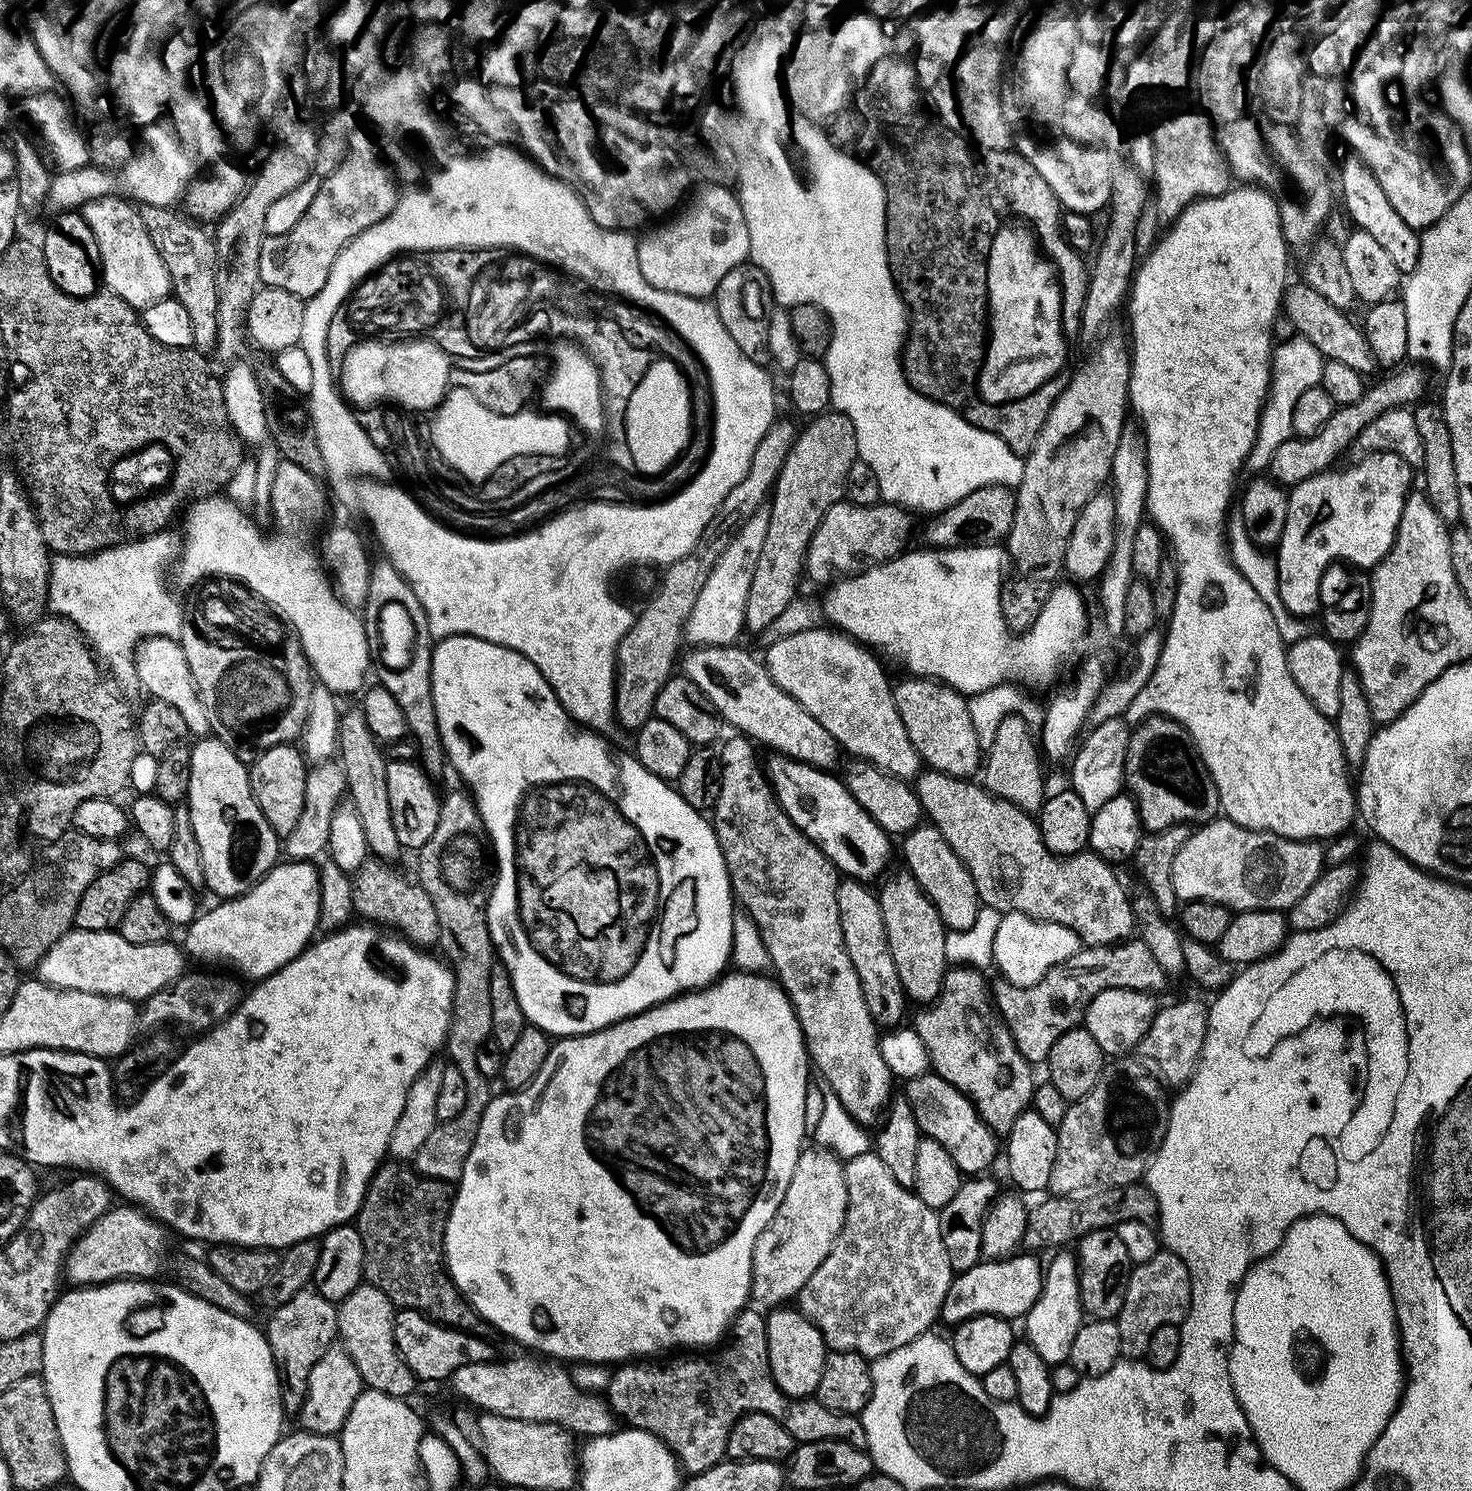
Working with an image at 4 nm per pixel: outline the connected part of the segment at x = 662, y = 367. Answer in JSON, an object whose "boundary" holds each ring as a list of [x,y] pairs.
{"boundary":[[[679,363],[658,364],[652,371],[648,372],[648,379],[644,384],[639,384],[638,396],[631,399],[631,413],[628,415],[626,425],[626,435],[630,437],[630,444],[635,451],[637,464],[640,464],[641,470],[660,468],[680,448],[683,444],[684,436],[687,435],[688,410],[693,401],[690,399],[690,393],[686,390],[685,373],[680,373],[681,365]]]}

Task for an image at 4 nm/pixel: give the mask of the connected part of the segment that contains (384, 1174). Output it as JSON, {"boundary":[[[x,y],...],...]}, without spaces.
{"boundary":[[[384,1162],[377,1168],[372,1176],[371,1182],[364,1195],[363,1202],[360,1203],[360,1211],[354,1217],[354,1226],[358,1230],[358,1234],[362,1238],[362,1250],[364,1251],[364,1280],[369,1284],[378,1286],[378,1290],[382,1290],[382,1294],[386,1294],[386,1298],[390,1298],[390,1302],[396,1305],[397,1309],[409,1308],[415,1312],[420,1312],[426,1319],[433,1320],[439,1324],[445,1324],[448,1328],[457,1327],[456,1308],[469,1307],[468,1299],[464,1294],[456,1288],[456,1281],[448,1274],[448,1265],[444,1262],[444,1231],[448,1225],[448,1215],[452,1209],[454,1199],[454,1188],[447,1180],[435,1180],[429,1176],[419,1175],[415,1167],[409,1166],[404,1162]]]}

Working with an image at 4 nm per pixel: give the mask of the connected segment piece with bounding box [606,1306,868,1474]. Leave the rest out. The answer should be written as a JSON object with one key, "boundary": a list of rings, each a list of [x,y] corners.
{"boundary":[[[745,1306],[741,1308],[736,1317],[733,1318],[730,1331],[727,1333],[726,1339],[719,1345],[718,1351],[709,1351],[707,1354],[688,1354],[685,1360],[668,1360],[665,1364],[650,1364],[654,1362],[624,1362],[615,1369],[616,1372],[608,1380],[608,1393],[606,1393],[606,1399],[608,1401],[608,1407],[611,1408],[613,1416],[619,1418],[627,1427],[637,1428],[640,1431],[648,1431],[652,1435],[656,1435],[673,1454],[676,1456],[676,1460],[681,1469],[685,1473],[695,1474],[710,1470],[711,1467],[718,1464],[722,1457],[728,1450],[728,1435],[730,1430],[734,1426],[734,1422],[738,1422],[738,1418],[742,1418],[746,1414],[751,1412],[761,1412],[762,1414],[770,1414],[770,1418],[774,1418],[778,1422],[782,1422],[782,1426],[786,1426],[786,1430],[790,1433],[793,1441],[801,1444],[822,1442],[824,1439],[838,1439],[845,1440],[855,1448],[867,1449],[868,1439],[866,1438],[866,1430],[864,1429],[864,1423],[861,1422],[859,1415],[851,1416],[845,1412],[835,1412],[830,1410],[826,1406],[822,1406],[822,1402],[815,1398],[805,1398],[803,1396],[788,1396],[786,1393],[780,1391],[778,1382],[774,1382],[774,1374],[770,1370],[770,1358],[768,1357],[768,1339],[766,1338],[766,1326],[768,1321],[765,1313],[756,1306]]]}

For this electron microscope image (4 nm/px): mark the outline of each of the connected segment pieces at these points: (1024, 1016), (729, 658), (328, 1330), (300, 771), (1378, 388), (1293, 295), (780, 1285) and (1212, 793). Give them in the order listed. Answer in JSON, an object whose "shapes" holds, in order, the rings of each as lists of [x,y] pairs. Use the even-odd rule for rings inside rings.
{"shapes":[[[[1129,938],[1118,944],[1097,944],[1095,946],[1081,947],[1080,951],[1075,952],[1070,958],[1066,958],[1058,966],[1054,966],[1048,973],[1045,974],[1042,979],[1034,986],[1014,986],[1009,980],[1003,978],[997,979],[997,984],[993,983],[990,988],[990,995],[996,1005],[997,1012],[1000,1013],[1001,1018],[1004,1020],[1004,1025],[1010,1030],[1010,1034],[1014,1038],[1014,1042],[1018,1046],[1018,1050],[1028,1060],[1028,1063],[1033,1066],[1043,1065],[1048,1059],[1050,1054],[1050,1046],[1054,1046],[1054,1042],[1058,1042],[1058,1038],[1062,1038],[1062,1034],[1066,1034],[1070,1029],[1077,1027],[1083,1021],[1084,1011],[1090,1006],[1090,1002],[1094,998],[1098,998],[1098,994],[1102,994],[1102,990],[1118,990],[1119,988],[1125,988],[1126,990],[1138,990],[1139,992],[1151,992],[1153,994],[1160,994],[1160,991],[1164,988],[1166,983],[1166,977],[1162,966],[1158,964],[1157,959],[1154,958],[1154,954],[1150,954],[1150,946],[1146,946],[1144,941],[1139,938]]],[[[738,644],[724,645],[722,647],[706,647],[704,645],[699,645],[697,648],[691,649],[690,651],[692,652],[685,658],[684,668],[682,668],[683,675],[688,676],[704,694],[711,698],[715,704],[715,708],[720,712],[720,720],[723,721],[723,723],[733,724],[733,726],[736,727],[734,729],[737,733],[751,738],[757,745],[761,746],[761,744],[765,744],[766,747],[772,748],[768,750],[782,756],[788,756],[791,760],[804,760],[806,763],[812,764],[816,768],[823,768],[825,770],[835,769],[836,751],[838,751],[838,748],[833,741],[830,731],[826,730],[825,726],[822,726],[820,722],[815,720],[814,716],[810,714],[810,710],[806,710],[806,708],[791,697],[786,690],[780,689],[779,686],[775,684],[774,679],[770,676],[765,665],[761,663],[759,659],[756,661],[746,649],[740,647],[741,645]]],[[[314,1286],[298,1290],[298,1294],[290,1298],[290,1302],[271,1309],[269,1316],[272,1317],[268,1320],[266,1341],[280,1379],[280,1400],[289,1417],[299,1417],[310,1382],[310,1370],[314,1370],[318,1358],[322,1358],[322,1354],[326,1354],[326,1350],[330,1350],[337,1343],[336,1310],[337,1305],[322,1298],[322,1294]]],[[[295,743],[270,746],[251,761],[248,768],[250,790],[277,837],[288,836],[290,830],[294,830],[298,824],[302,806],[306,802],[306,778],[309,771],[305,755]]],[[[1404,366],[1393,371],[1396,372],[1393,376],[1388,376],[1377,384],[1369,383],[1365,387],[1362,398],[1358,398],[1358,402],[1339,405],[1332,417],[1312,437],[1303,438],[1293,435],[1290,440],[1282,442],[1268,458],[1267,475],[1277,484],[1291,490],[1296,484],[1329,471],[1336,464],[1334,463],[1336,456],[1343,457],[1347,453],[1348,448],[1368,423],[1374,421],[1379,415],[1386,414],[1392,408],[1415,405],[1424,396],[1422,395],[1424,387],[1428,384],[1428,376],[1424,372],[1427,371],[1420,366],[1408,367]]],[[[1297,284],[1296,287],[1289,289],[1284,304],[1284,312],[1288,314],[1291,322],[1294,324],[1295,330],[1301,337],[1306,338],[1316,347],[1324,359],[1327,361],[1345,362],[1346,366],[1351,366],[1354,370],[1358,370],[1361,375],[1368,376],[1374,369],[1377,369],[1376,359],[1373,356],[1373,351],[1370,350],[1369,342],[1364,336],[1363,329],[1356,323],[1356,325],[1349,319],[1350,316],[1336,306],[1333,306],[1318,292],[1309,289],[1303,284]]],[[[805,1147],[774,1218],[762,1230],[752,1251],[751,1299],[760,1306],[784,1306],[795,1301],[802,1286],[810,1282],[810,1274],[830,1254],[847,1209],[846,1178],[840,1157],[826,1148]]],[[[1159,714],[1154,716],[1143,717],[1139,721],[1141,724],[1137,728],[1131,729],[1128,737],[1128,745],[1126,746],[1126,758],[1124,759],[1124,782],[1127,791],[1130,793],[1133,800],[1136,802],[1136,809],[1140,815],[1140,823],[1144,832],[1161,832],[1166,830],[1170,826],[1178,826],[1179,824],[1187,824],[1189,826],[1199,826],[1209,820],[1217,819],[1218,813],[1220,812],[1220,795],[1216,789],[1216,783],[1214,778],[1210,774],[1210,770],[1204,764],[1204,759],[1200,757],[1200,753],[1192,747],[1192,739],[1188,737],[1187,730],[1177,722],[1172,720],[1168,716],[1161,716]]]]}

